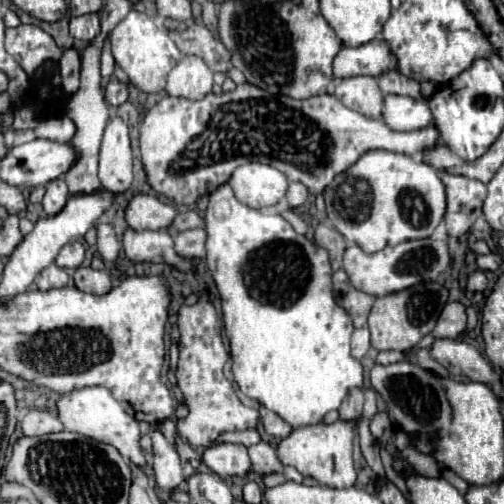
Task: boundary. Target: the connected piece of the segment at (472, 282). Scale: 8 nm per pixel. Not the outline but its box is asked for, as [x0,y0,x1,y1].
[467,270,487,292]

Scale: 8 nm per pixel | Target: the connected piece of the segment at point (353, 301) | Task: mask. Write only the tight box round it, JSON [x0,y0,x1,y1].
[333,278,373,328]

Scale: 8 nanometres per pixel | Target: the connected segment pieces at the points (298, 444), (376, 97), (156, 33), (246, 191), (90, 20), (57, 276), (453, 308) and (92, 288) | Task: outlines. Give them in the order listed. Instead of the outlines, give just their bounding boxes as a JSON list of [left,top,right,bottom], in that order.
[[277,420,355,488],[335,76,383,118],[109,10,181,92],[229,162,287,208],[69,14,99,42],[37,264,69,290],[431,302,466,338],[73,266,113,294]]

